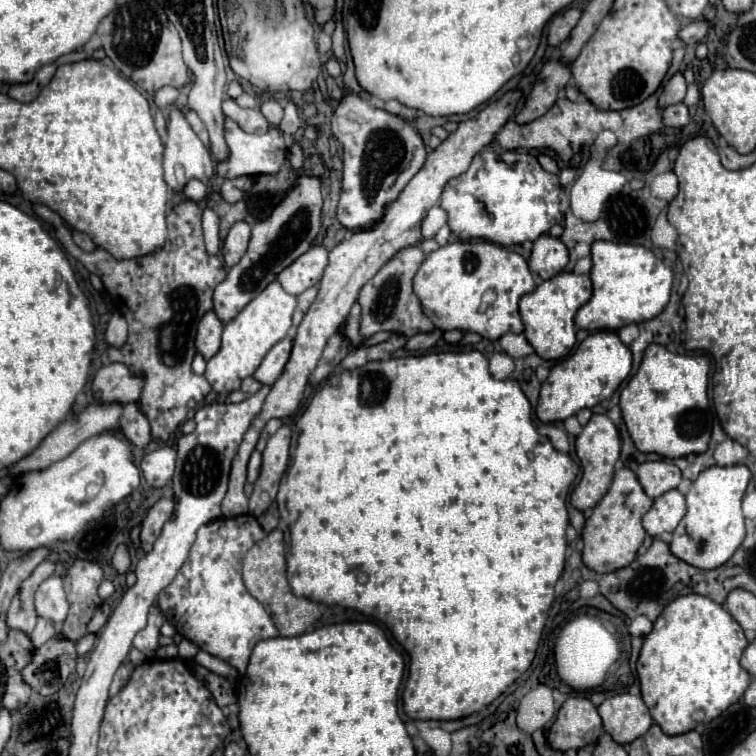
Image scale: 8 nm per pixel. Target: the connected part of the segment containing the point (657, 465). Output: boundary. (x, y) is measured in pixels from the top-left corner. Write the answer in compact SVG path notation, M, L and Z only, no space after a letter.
M656 460L656 462L644 462L638 466L638 472L636 472L644 492L654 500L658 498L660 494L668 492L668 490L674 490L682 476L680 476L680 470L670 464L670 462L664 462L664 460Z

